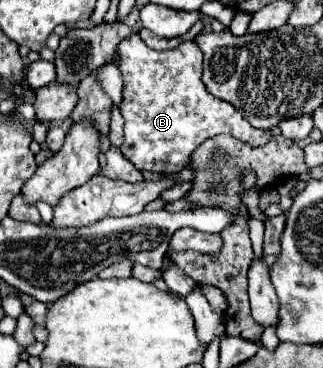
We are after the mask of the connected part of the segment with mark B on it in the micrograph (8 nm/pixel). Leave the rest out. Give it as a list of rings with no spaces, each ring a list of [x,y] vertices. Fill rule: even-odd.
[[[132,35],[118,45],[116,63],[124,79],[122,153],[140,171],[180,173],[190,163],[194,149],[218,133],[228,133],[250,145],[264,145],[272,137],[266,129],[254,129],[228,101],[208,93],[200,81],[202,55],[194,41],[184,41],[172,51],[154,51],[138,35]]]

